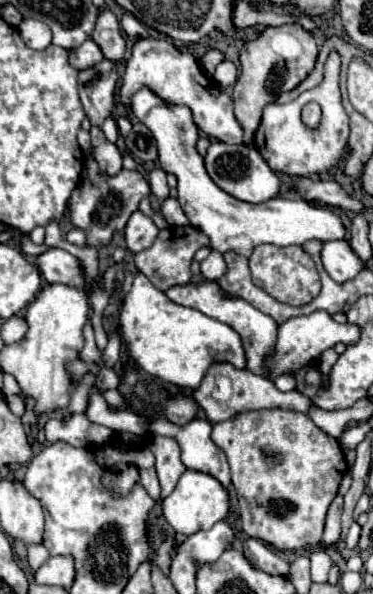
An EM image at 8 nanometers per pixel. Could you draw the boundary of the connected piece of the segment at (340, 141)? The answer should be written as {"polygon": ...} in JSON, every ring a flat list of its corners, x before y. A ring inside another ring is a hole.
{"polygon":[[299,96,289,104,267,104,253,142,273,172,281,172,285,176,311,176,335,168,345,152,347,138,349,118,339,96],[305,102,317,102,323,110,323,120,315,130,307,130,301,122,301,108]]}

